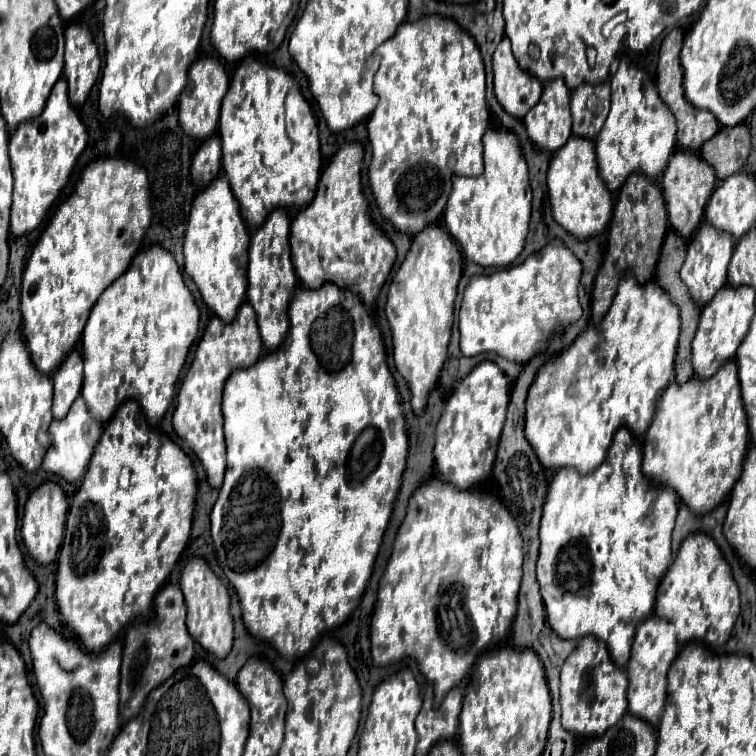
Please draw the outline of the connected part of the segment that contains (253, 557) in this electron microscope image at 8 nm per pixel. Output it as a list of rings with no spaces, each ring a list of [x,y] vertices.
[[[332,283],[322,285],[316,291],[298,289],[290,303],[290,331],[284,345],[278,351],[266,353],[248,369],[238,369],[230,375],[224,387],[224,435],[228,447],[228,467],[224,485],[220,487],[218,501],[212,509],[212,539],[216,549],[216,559],[226,575],[226,579],[236,589],[242,609],[242,621],[250,635],[260,641],[268,641],[284,659],[296,659],[306,655],[314,643],[330,629],[340,627],[350,619],[358,607],[368,579],[372,575],[384,531],[388,527],[396,495],[402,485],[402,473],[408,455],[408,435],[406,421],[398,401],[398,391],[394,377],[386,363],[386,351],[376,323],[366,313],[362,301],[348,289],[340,289]]]

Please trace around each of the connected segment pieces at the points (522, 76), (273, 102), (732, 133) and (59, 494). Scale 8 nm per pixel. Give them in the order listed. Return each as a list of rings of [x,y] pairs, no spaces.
[[[506,37],[496,47],[492,67],[494,95],[498,103],[512,117],[516,119],[526,117],[526,113],[538,103],[538,97],[542,95],[542,83],[518,67],[518,61]]]
[[[246,57],[236,67],[230,89],[224,97],[218,135],[222,141],[222,167],[248,227],[262,225],[262,221],[266,221],[266,217],[278,207],[300,209],[314,199],[318,177],[322,173],[318,125],[298,83],[286,71],[264,65],[254,57]]]
[[[742,123],[736,127],[722,127],[706,145],[700,155],[714,165],[718,179],[726,179],[742,169],[750,153],[750,129]]]
[[[44,483],[28,497],[28,503],[24,507],[20,537],[30,557],[38,561],[40,565],[50,565],[56,559],[58,549],[62,545],[62,537],[64,537],[66,513],[68,513],[68,501],[66,501],[64,491],[56,483]]]

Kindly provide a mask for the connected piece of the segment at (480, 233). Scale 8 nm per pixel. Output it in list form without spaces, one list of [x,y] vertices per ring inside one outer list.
[[[488,129],[484,135],[484,175],[454,177],[454,191],[444,211],[444,225],[468,261],[482,267],[504,267],[524,249],[530,225],[530,201],[528,167],[518,139],[504,129]]]

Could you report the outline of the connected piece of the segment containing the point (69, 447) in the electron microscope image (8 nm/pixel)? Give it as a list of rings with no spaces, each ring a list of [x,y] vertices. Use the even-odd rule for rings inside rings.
[[[78,397],[64,419],[52,421],[50,433],[52,433],[52,445],[50,445],[50,449],[46,451],[42,469],[44,469],[46,473],[64,477],[68,483],[80,481],[80,479],[84,477],[86,469],[88,469],[90,457],[92,457],[92,453],[94,453],[94,445],[98,443],[98,437],[102,435],[102,425],[100,425],[96,419],[90,417],[84,399]]]

